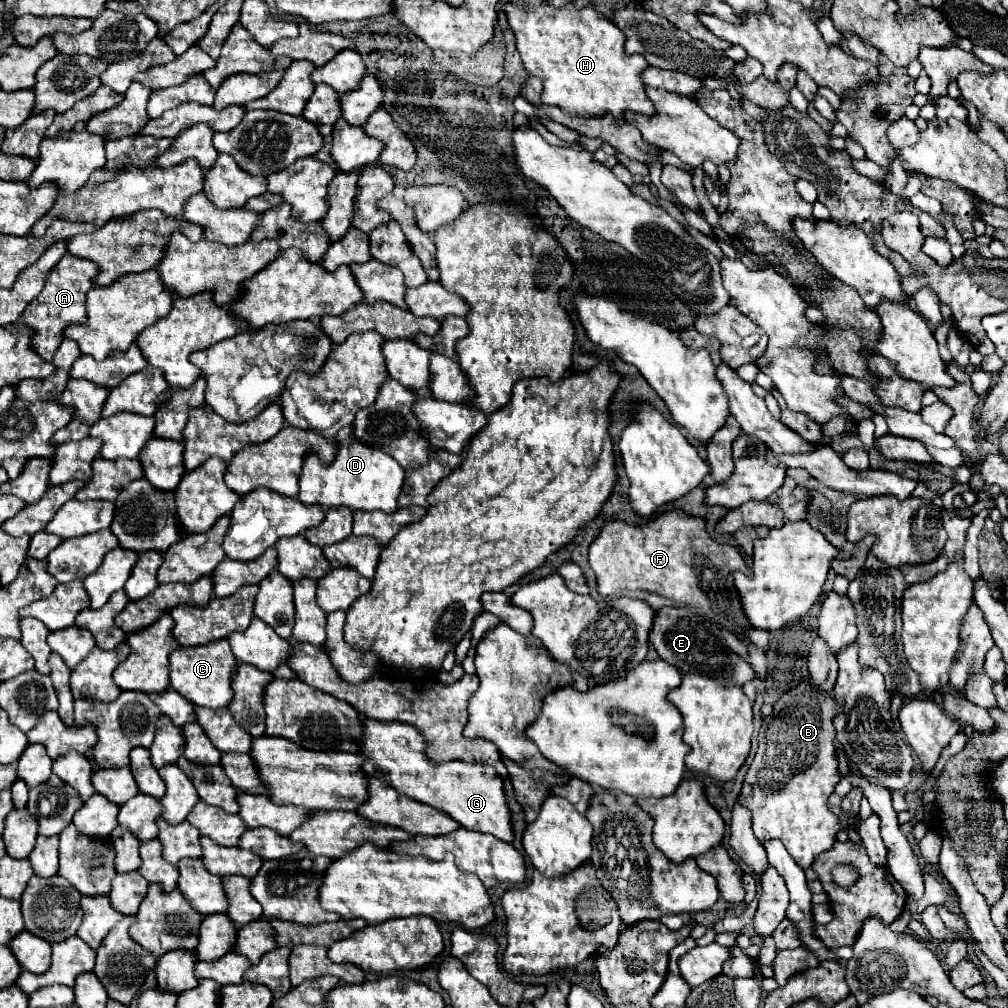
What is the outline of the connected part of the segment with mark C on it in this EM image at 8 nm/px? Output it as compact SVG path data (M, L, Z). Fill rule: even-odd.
M227 639L223 641L211 641L209 645L197 645L197 647L179 647L169 655L169 685L181 693L187 701L209 707L209 709L221 709L227 707L227 703L233 697L231 691L231 673L235 669L237 661L229 649Z

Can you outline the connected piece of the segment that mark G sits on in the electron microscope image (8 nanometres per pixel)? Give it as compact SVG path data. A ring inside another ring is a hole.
M361 715L363 737L357 743L359 753L365 757L363 771L371 777L381 777L387 785L395 787L399 793L427 803L443 813L449 813L461 827L491 833L501 841L511 843L511 813L507 809L503 781L497 771L485 763L471 761L447 761L437 763L427 755L425 737L417 727L401 721L377 721Z

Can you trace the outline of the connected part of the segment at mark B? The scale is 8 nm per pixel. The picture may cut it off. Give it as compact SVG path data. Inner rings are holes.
M811 679L787 691L773 705L773 713L767 717L767 731L759 731L757 755L745 775L745 783L741 791L741 805L749 807L753 813L755 837L759 841L773 837L781 839L789 855L803 869L809 869L819 853L831 849L837 833L845 827L845 823L841 823L827 807L827 797L833 793L835 785L841 779L841 771L837 769L837 757L833 757L833 753L837 753L837 743L835 743L837 733L833 719L839 713L843 713L843 705L841 701L837 701L835 693L817 693L817 689L813 689Z

